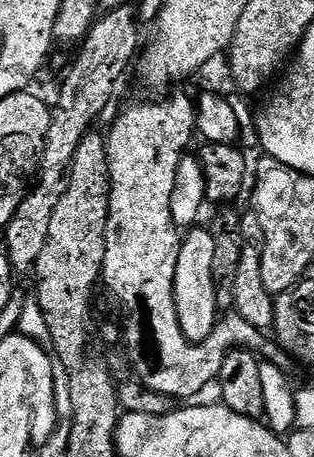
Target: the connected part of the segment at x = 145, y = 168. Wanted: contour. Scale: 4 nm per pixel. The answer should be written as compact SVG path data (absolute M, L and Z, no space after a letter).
M175 95L172 99L161 100L160 103L135 103L120 113L119 120L111 127L111 135L106 136L111 196L102 282L105 287L107 283L112 297L123 310L123 347L127 350L127 359L131 362L132 369L135 370L134 378L145 381L147 389L171 395L176 401L194 400L191 398L201 394L207 383L214 384L221 373L223 359L236 349L251 351L262 362L277 365L277 369L282 371L290 372L293 367L291 354L274 337L249 325L245 317L234 313L224 314L216 322L213 333L209 333L209 337L200 343L189 342L181 333L173 297L181 231L170 216L170 198L177 167L188 154L187 146L190 145L191 138L196 138L197 135L195 109L196 104L187 95Z

